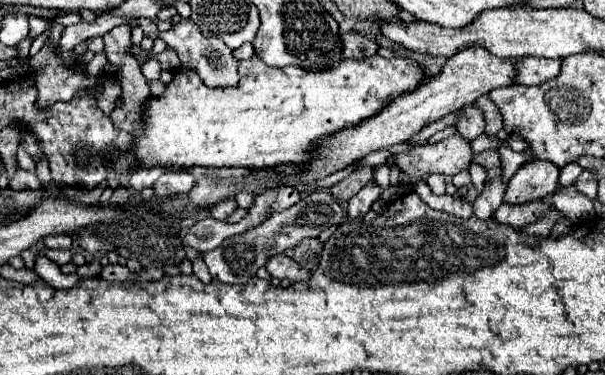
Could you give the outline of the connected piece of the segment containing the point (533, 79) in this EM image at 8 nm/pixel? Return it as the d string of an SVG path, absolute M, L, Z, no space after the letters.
M520 57L516 63L514 81L522 85L538 85L550 77L556 77L560 71L560 59L544 57Z

